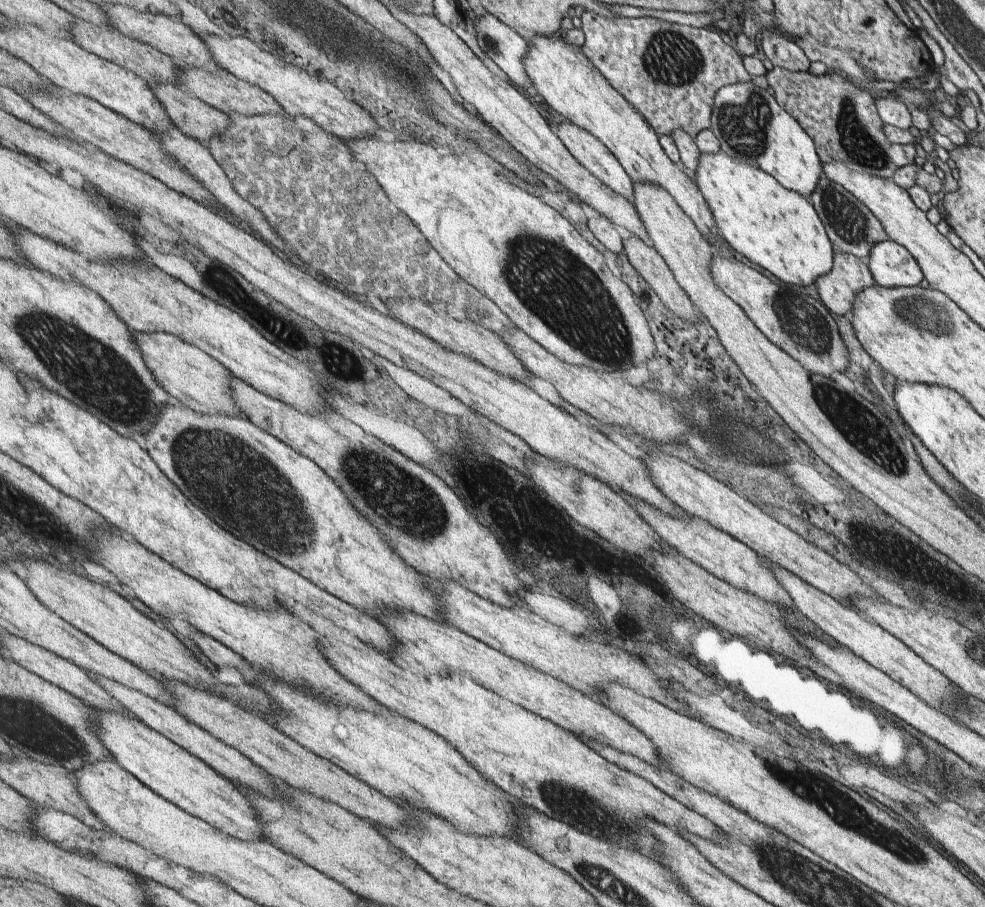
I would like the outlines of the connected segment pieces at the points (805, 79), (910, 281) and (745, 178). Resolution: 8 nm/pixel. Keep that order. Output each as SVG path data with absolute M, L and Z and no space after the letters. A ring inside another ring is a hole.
M773 67L766 76L775 99L815 142L822 164L841 162L854 172L890 179L896 169L914 163L918 147L888 140L875 105L877 94L858 88L845 77L845 73L831 70L815 76L810 71L794 72Z
M896 241L874 244L866 261L875 284L892 287L915 287L924 278L916 259Z
M722 149L716 153L701 153L701 156L699 168L692 178L711 208L720 236L738 254L746 256L750 262L770 272L774 278L794 286L808 286L833 267L836 248L828 238L824 225L808 198L784 188L776 177L770 176L761 168L728 156Z

